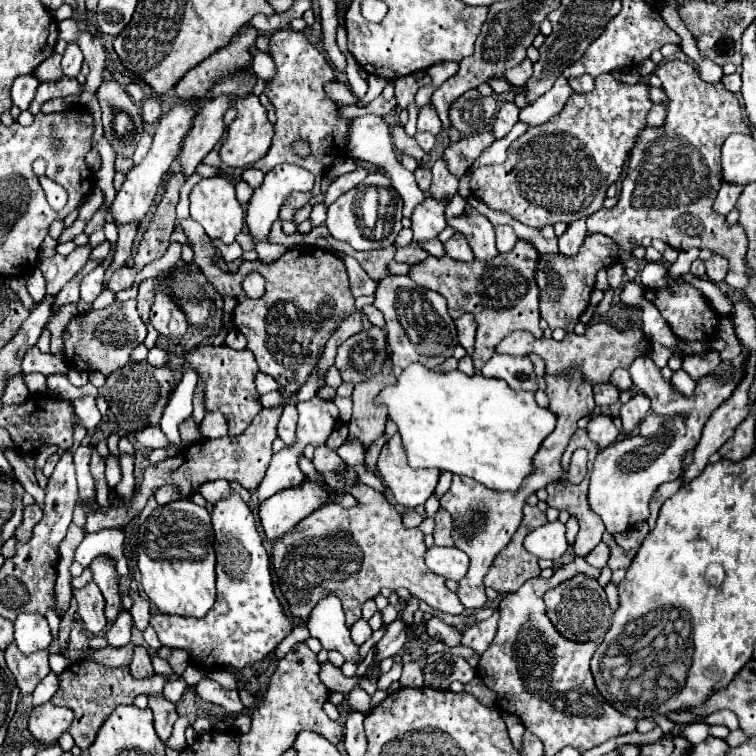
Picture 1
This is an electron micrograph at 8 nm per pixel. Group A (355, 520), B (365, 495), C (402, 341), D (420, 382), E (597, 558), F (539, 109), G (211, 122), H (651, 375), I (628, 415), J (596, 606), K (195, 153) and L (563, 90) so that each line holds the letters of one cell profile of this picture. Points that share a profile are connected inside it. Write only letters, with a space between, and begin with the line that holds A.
A B
C
D
E
F L
G K
H
I
J

